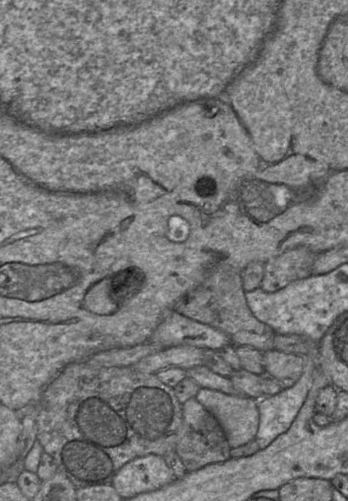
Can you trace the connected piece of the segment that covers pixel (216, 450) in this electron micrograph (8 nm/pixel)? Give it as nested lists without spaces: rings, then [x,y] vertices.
[[[195,397],[182,404],[180,437],[174,451],[182,460],[187,472],[230,459],[230,447],[220,423]]]

